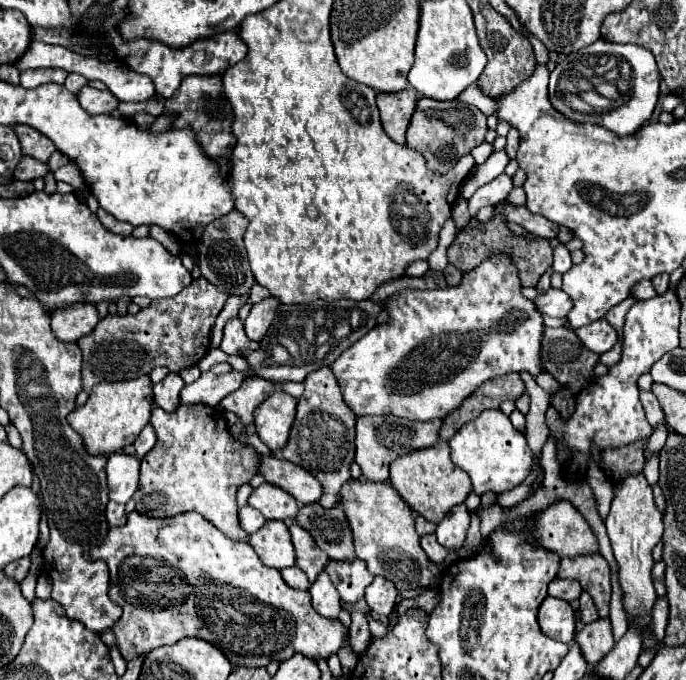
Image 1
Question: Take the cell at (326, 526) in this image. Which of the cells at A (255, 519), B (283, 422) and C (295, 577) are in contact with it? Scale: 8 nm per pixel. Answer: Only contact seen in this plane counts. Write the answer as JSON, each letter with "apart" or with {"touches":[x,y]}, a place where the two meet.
{"A":"apart","B":"apart","C":"apart"}

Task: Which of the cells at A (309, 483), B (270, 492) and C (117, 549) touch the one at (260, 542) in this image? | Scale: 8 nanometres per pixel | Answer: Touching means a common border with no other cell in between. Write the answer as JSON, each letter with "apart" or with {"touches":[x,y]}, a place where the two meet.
{"A":"apart","B":{"touches":[276,519]},"C":{"touches":[261,559]}}

